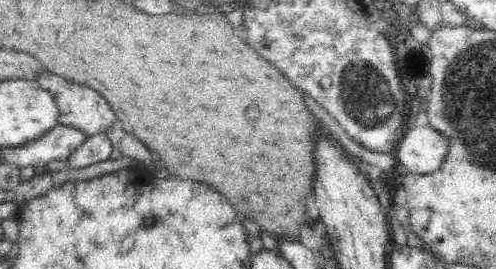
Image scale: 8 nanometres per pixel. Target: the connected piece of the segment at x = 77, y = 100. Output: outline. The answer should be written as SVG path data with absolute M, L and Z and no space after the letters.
M40 72L40 74L36 74L34 80L38 81L38 86L50 93L50 97L54 99L54 103L58 107L58 116L56 116L58 124L74 128L89 137L101 132L106 133L107 128L116 121L110 105L92 88L72 84L64 77L56 76L52 72Z

